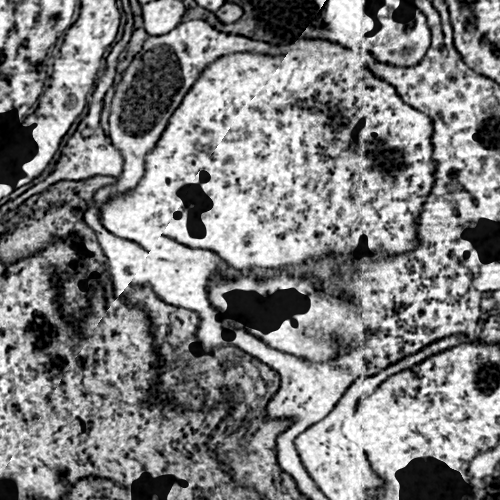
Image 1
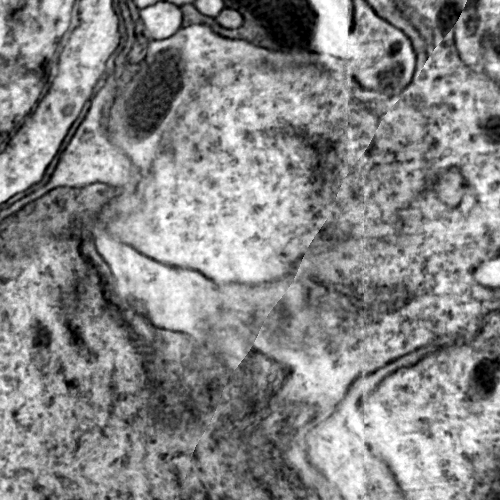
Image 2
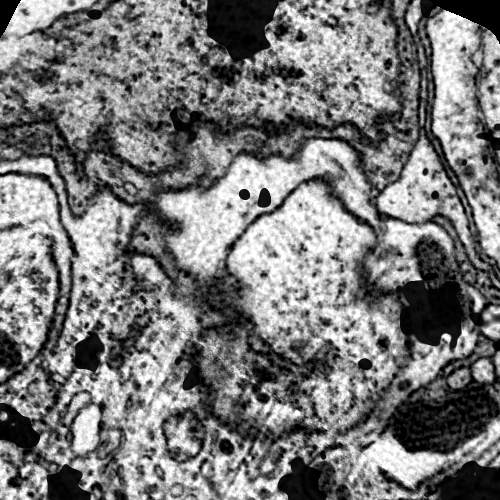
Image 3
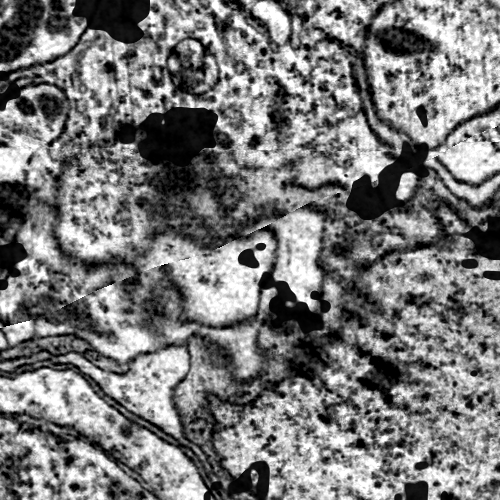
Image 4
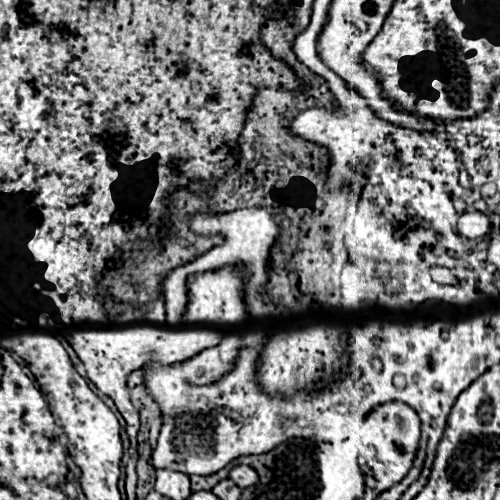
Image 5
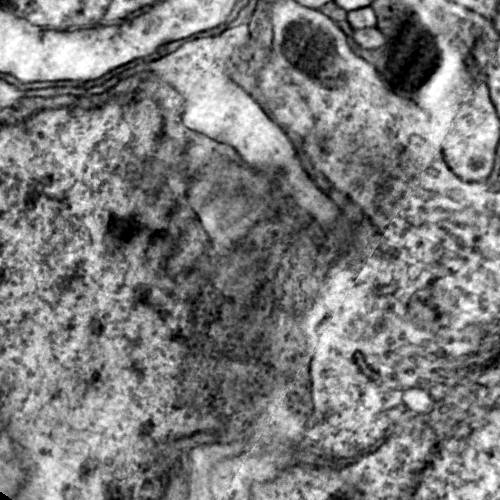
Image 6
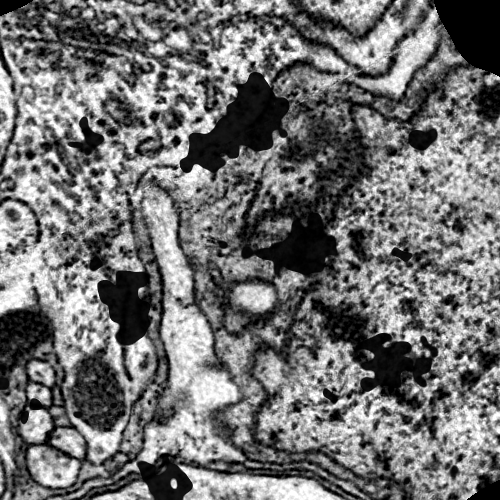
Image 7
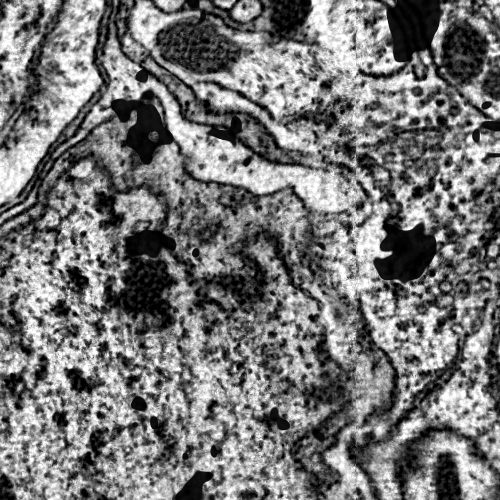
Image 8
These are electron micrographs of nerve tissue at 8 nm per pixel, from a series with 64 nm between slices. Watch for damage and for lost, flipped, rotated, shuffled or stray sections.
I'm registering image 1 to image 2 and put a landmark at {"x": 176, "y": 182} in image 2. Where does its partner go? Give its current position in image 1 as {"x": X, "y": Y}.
{"x": 178, "y": 177}

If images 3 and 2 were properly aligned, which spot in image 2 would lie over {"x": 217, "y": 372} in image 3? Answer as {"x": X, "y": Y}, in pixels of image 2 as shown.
{"x": 378, "y": 195}

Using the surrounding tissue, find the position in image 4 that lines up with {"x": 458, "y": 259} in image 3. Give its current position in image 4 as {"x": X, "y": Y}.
{"x": 86, "y": 353}

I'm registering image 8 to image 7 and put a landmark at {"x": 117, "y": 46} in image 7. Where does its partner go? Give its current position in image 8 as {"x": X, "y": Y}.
{"x": 493, "y": 231}

